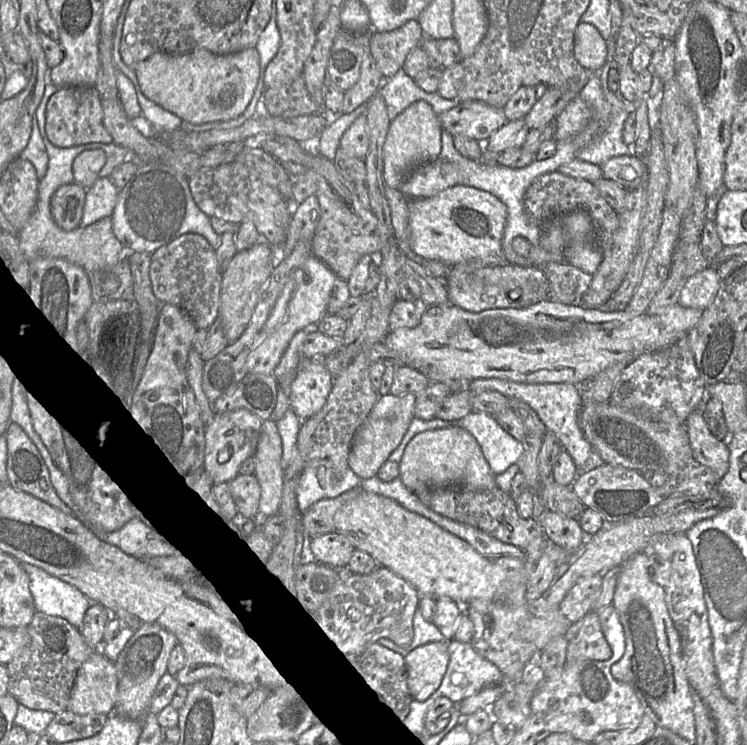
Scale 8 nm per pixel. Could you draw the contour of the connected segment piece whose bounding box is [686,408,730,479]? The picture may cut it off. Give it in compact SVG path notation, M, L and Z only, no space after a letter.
M698 408L688 415L686 428L694 460L710 468L722 479L729 469L730 451L727 441L717 438L710 431L703 411Z

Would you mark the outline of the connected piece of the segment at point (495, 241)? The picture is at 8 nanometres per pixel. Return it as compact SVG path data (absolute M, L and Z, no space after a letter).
M457 184L434 196L409 200L409 244L412 251L420 257L449 265L468 260L480 260L486 267L513 265L507 261L502 249L506 218L506 206L496 196L484 190Z

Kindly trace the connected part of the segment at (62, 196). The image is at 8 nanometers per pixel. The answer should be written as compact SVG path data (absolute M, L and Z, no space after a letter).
M76 182L59 187L50 202L51 214L56 224L67 231L80 225L86 199L86 191Z

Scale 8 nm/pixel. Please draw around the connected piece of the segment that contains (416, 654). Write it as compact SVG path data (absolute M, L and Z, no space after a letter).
M447 641L426 643L406 655L408 687L414 699L425 701L439 688L448 662Z

